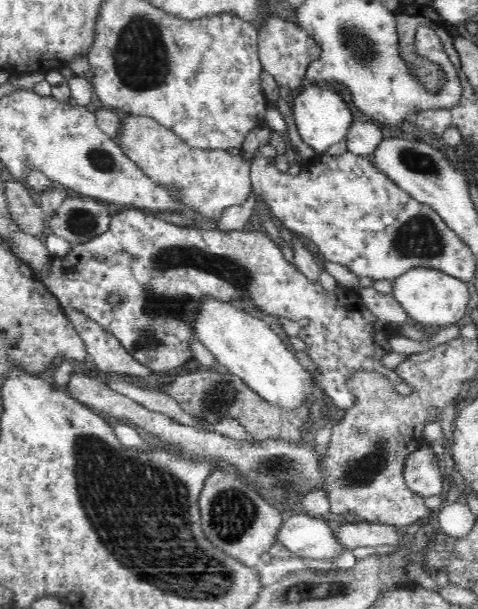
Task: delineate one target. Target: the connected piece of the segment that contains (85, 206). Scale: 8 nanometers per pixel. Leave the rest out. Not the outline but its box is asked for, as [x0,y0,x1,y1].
[50,194,111,245]

